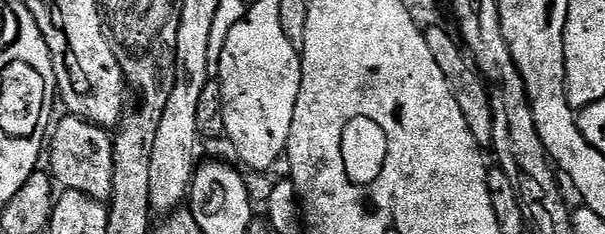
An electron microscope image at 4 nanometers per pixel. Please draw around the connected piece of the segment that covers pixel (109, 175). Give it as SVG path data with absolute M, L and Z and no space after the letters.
M65 116L58 122L58 127L54 130L54 139L48 142L48 158L50 154L49 173L53 181L59 187L75 190L81 194L86 194L90 198L106 200L113 192L113 172L114 172L114 138L111 137L103 127L94 126L90 122L85 122L82 118Z

